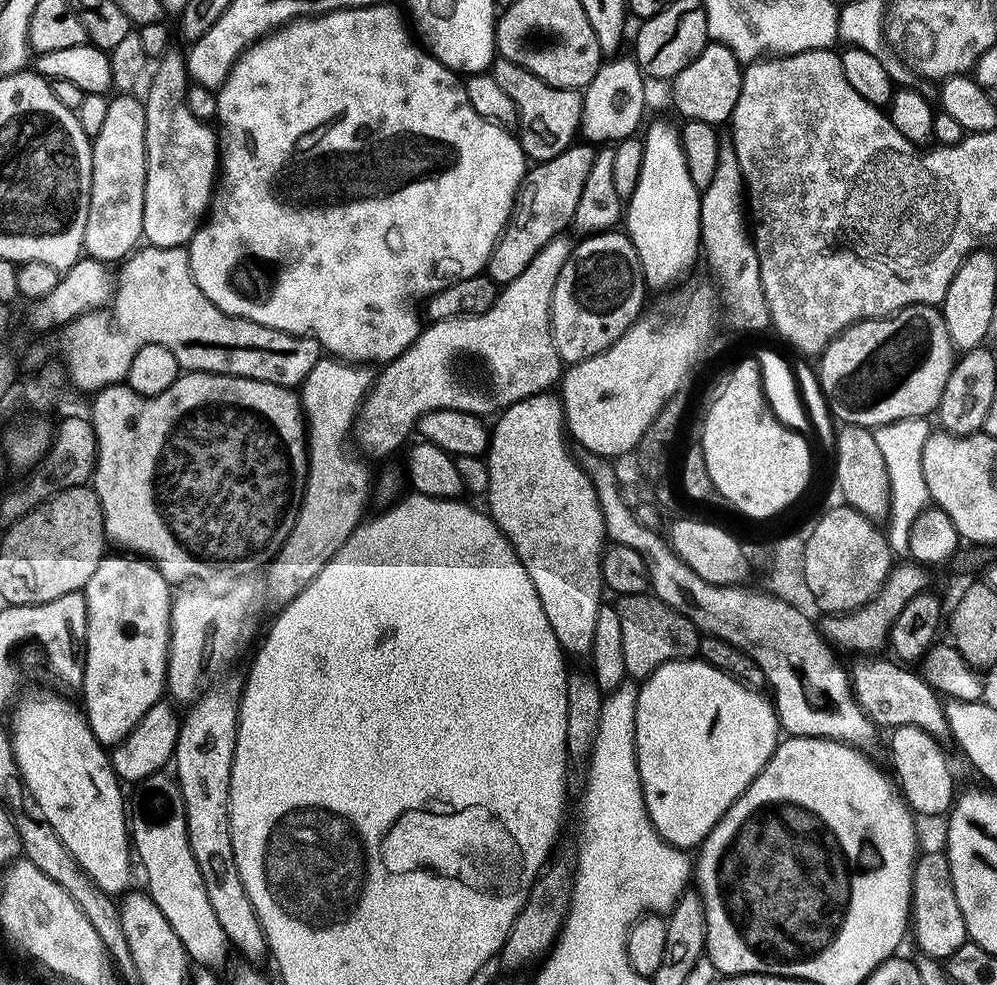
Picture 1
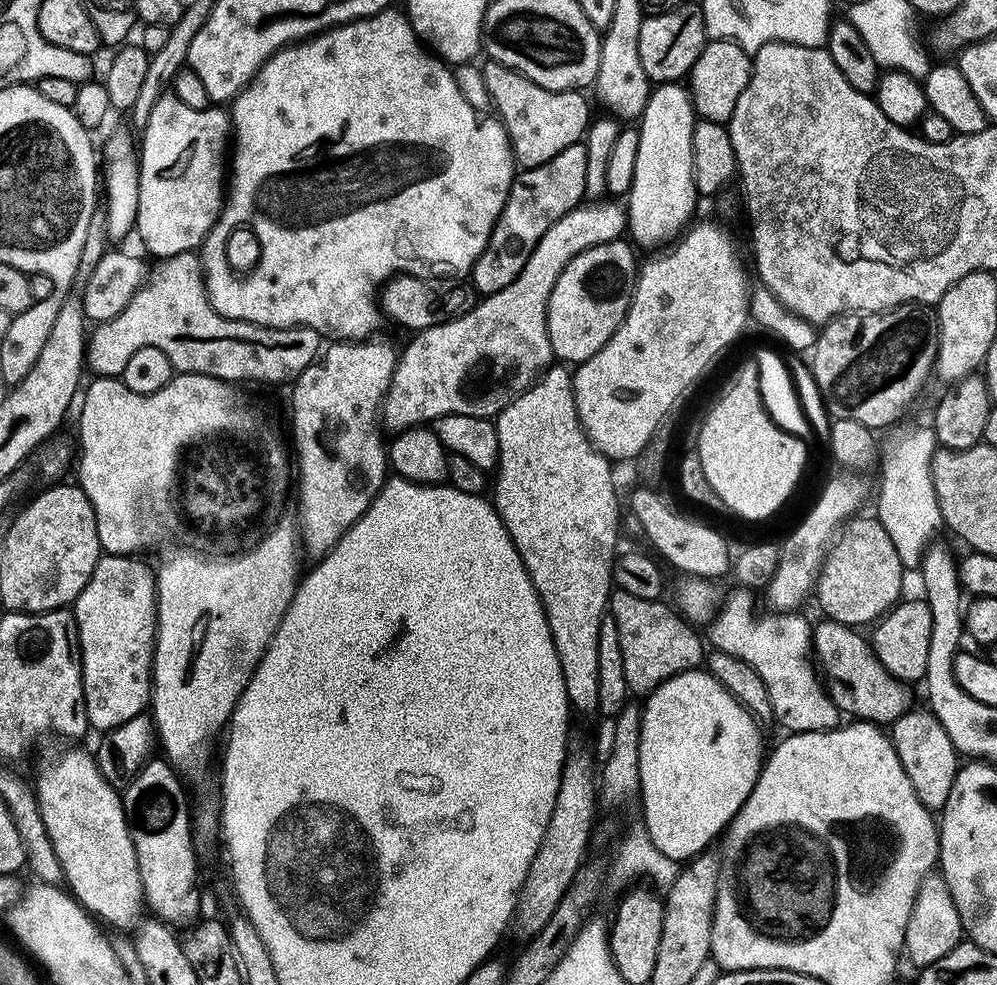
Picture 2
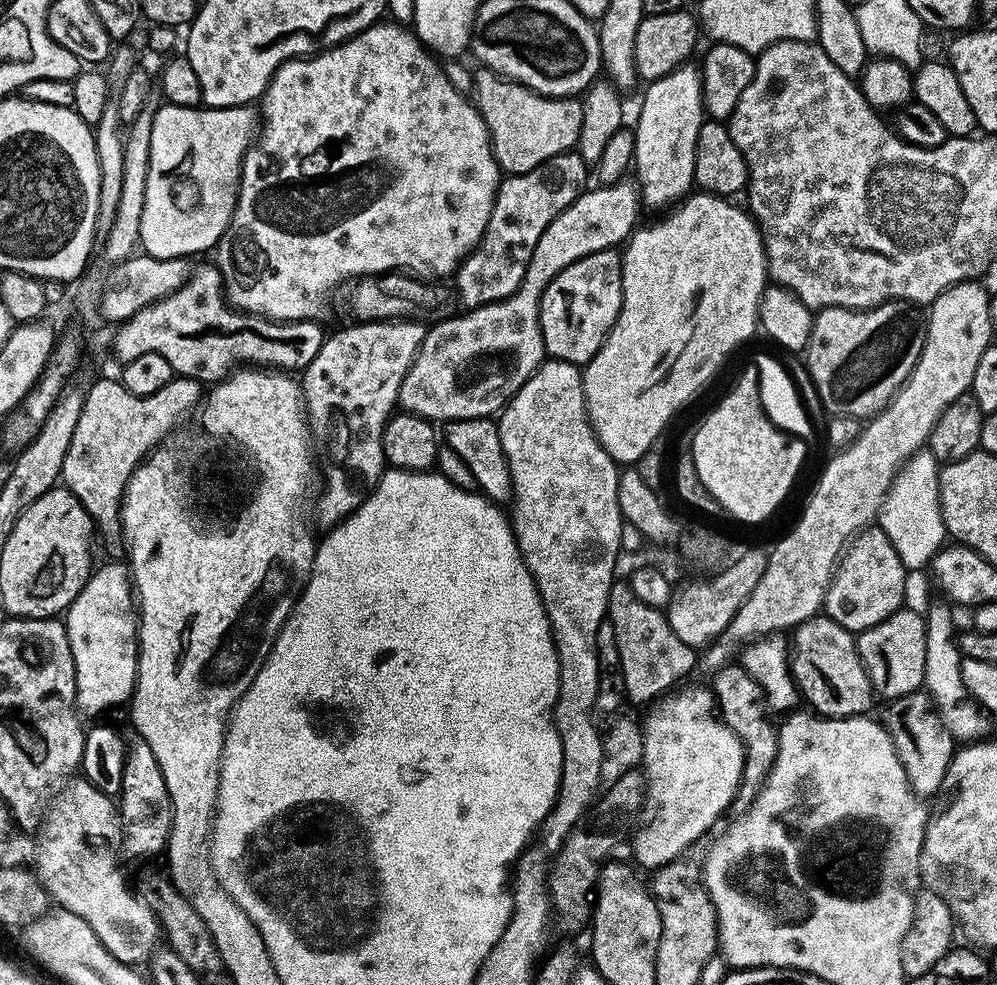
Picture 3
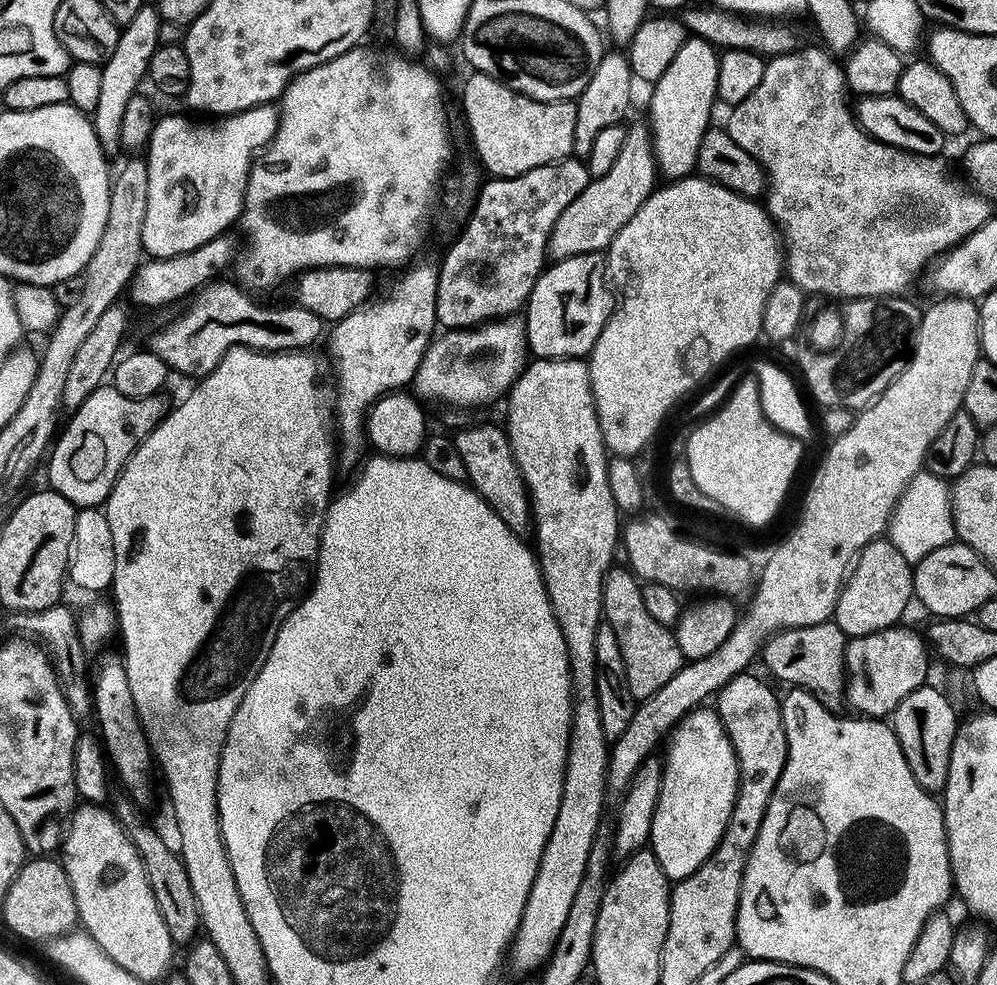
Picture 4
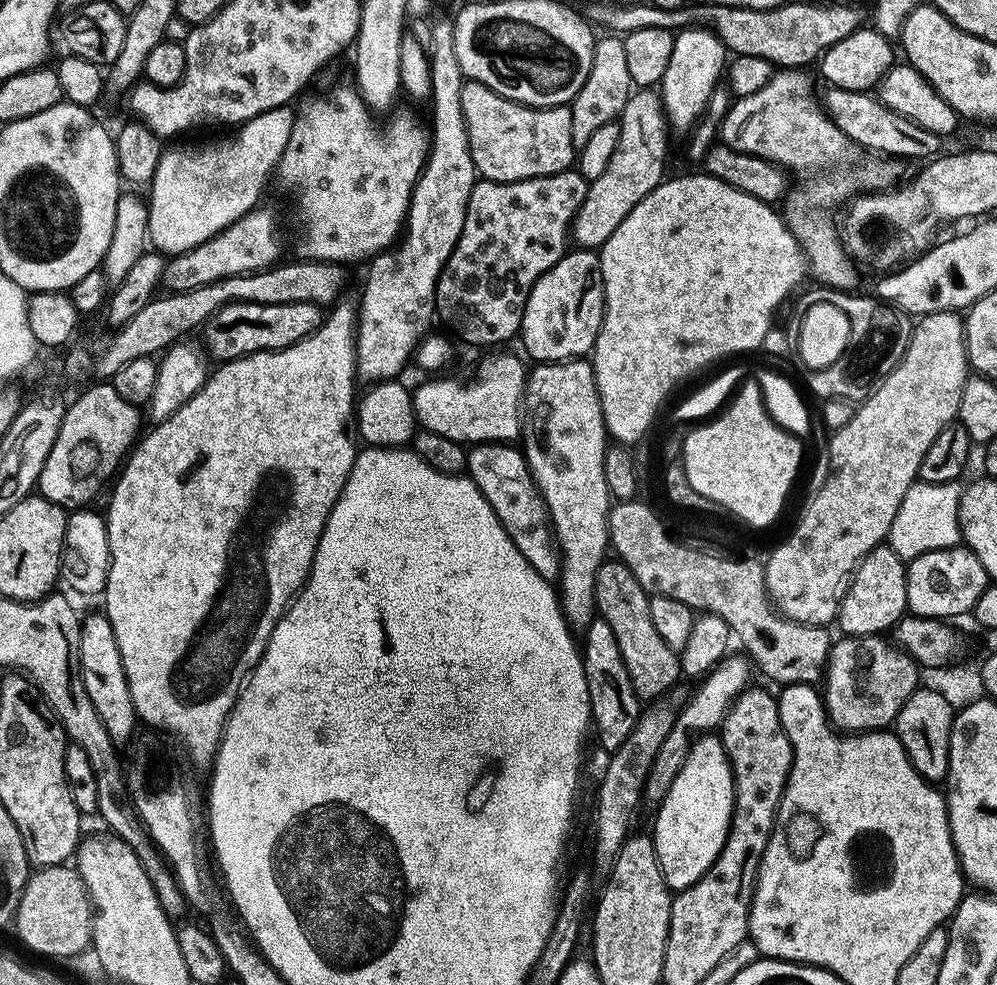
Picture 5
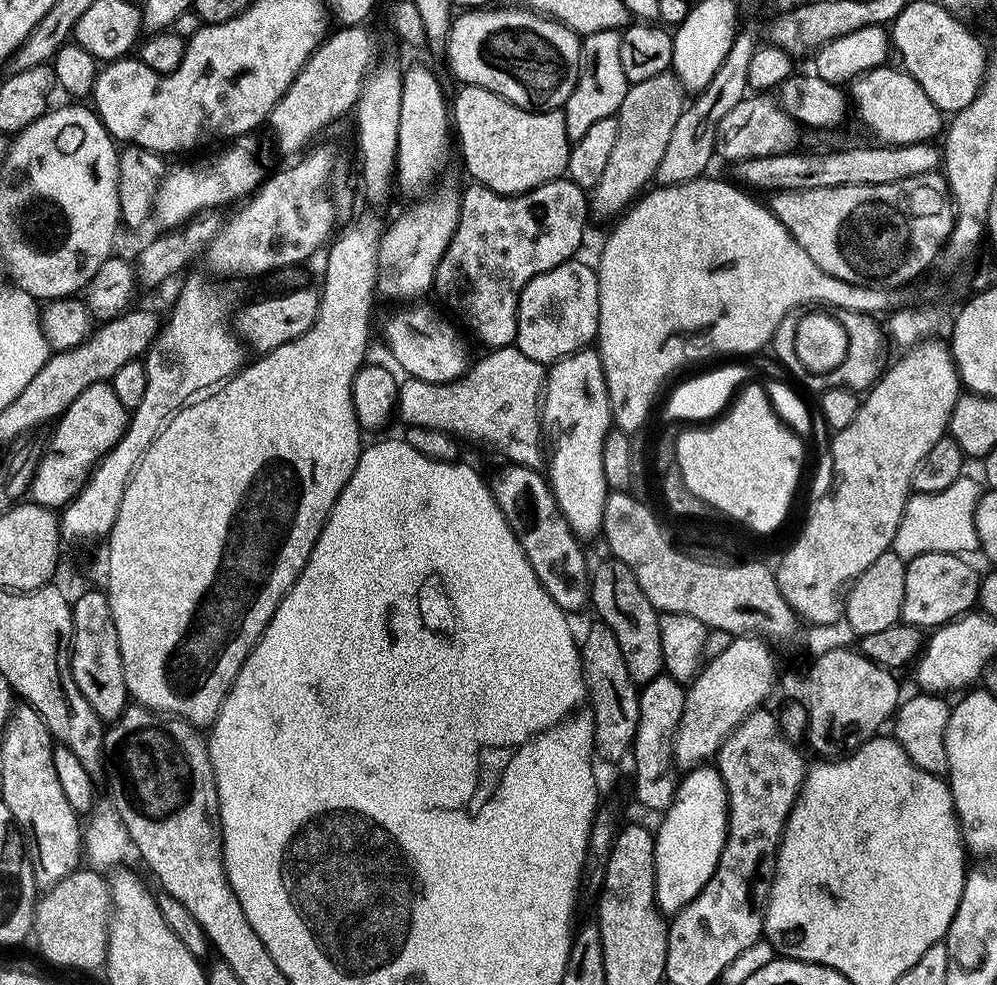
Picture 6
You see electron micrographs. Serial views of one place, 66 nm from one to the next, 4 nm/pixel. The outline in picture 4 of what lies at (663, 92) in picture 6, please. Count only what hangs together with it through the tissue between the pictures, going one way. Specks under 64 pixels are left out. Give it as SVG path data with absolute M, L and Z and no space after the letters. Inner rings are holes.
M644 122L629 123L624 133L622 150L618 150L618 158L614 158L614 166L610 166L604 176L589 179L586 190L582 190L582 194L578 194L578 198L574 198L574 202L562 210L558 222L554 222L548 239L549 257L557 261L587 252L603 253L618 230L622 230L622 226L634 218L638 206L646 202L657 184L658 169L649 125Z

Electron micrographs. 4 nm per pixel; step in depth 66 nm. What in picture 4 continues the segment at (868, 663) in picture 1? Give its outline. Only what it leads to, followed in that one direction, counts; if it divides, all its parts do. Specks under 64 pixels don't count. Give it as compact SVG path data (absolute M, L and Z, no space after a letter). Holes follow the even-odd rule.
M834 620L814 626L783 629L773 633L760 650L769 672L785 685L804 688L814 694L824 706L839 711L844 704L846 683L845 646L848 637Z

